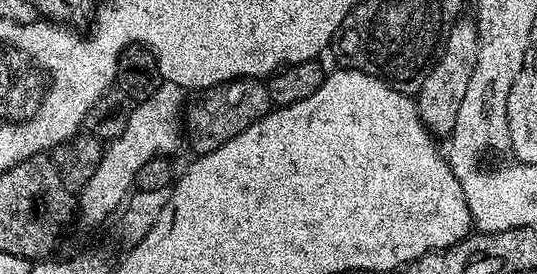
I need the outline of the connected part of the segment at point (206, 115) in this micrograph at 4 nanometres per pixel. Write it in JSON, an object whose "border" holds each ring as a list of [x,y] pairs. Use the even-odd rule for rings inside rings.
{"border":[[[263,79],[227,80],[191,93],[183,109],[183,131],[186,133],[187,143],[192,143],[193,153],[213,152],[218,150],[218,146],[230,142],[230,138],[242,134],[242,130],[254,126],[254,122],[268,115],[273,108],[267,83]]]}

